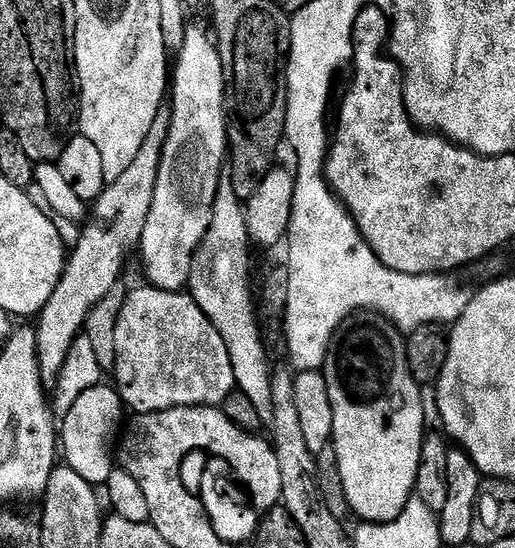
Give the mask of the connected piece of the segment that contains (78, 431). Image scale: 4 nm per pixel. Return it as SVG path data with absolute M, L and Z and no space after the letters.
M101 383L90 387L90 391L82 391L82 395L78 395L78 399L71 401L67 407L68 414L65 415L64 421L62 417L63 460L92 486L107 486L114 468L114 450L118 445L118 434L125 420L124 413L126 414L126 406L120 400L120 394L111 384Z

